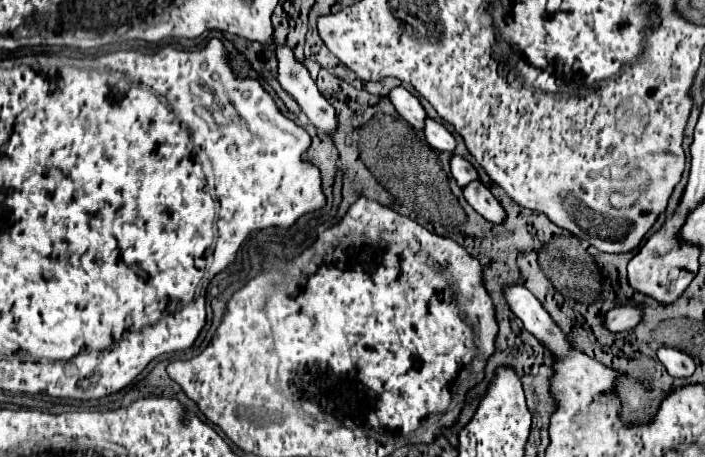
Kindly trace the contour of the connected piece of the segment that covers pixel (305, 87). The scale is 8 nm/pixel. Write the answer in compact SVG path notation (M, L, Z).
M279 46L277 54L279 54L277 56L279 60L277 78L283 90L287 90L287 94L297 100L297 104L301 106L301 110L307 114L307 118L317 130L321 130L327 136L333 136L339 126L335 108L321 96L307 68L295 60L293 52L287 46Z

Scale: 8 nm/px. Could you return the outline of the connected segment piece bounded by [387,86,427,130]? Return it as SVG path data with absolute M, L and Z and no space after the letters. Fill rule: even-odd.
M397 86L397 88L391 88L387 98L391 100L391 104L395 106L397 114L401 118L405 118L415 130L421 130L423 128L423 120L425 120L425 110L421 106L421 102L409 92L405 90L403 86Z

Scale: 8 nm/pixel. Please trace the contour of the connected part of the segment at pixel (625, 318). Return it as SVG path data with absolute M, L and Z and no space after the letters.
M615 306L609 312L605 312L603 326L609 332L615 334L615 332L623 332L623 330L633 328L639 320L641 320L639 308L633 308L633 306Z

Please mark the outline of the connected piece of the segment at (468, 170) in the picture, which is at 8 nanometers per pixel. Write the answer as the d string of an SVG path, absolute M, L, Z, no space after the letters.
M453 154L451 156L451 174L453 174L453 178L457 180L457 184L463 188L467 182L471 182L471 180L475 180L475 178L479 178L477 176L477 172L475 172L475 168L471 166L471 162L467 162L465 158L461 158L461 156L457 156L457 154Z

